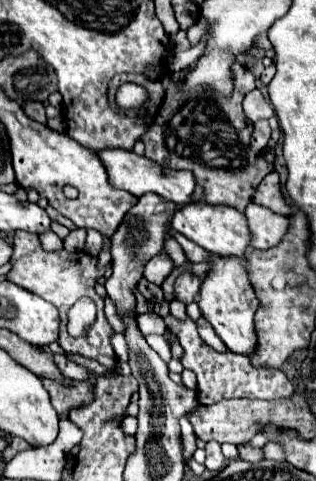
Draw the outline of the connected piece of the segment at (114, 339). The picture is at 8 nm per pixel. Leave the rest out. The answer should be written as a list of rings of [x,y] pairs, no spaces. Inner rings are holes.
[[[115,333],[111,337],[111,344],[119,361],[128,362],[128,344],[121,333]]]

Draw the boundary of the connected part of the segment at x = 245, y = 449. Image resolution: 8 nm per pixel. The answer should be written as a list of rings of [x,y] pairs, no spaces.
[[[238,445],[240,449],[240,459],[244,461],[250,461],[250,463],[256,463],[256,461],[262,461],[262,449],[252,449],[250,445]]]

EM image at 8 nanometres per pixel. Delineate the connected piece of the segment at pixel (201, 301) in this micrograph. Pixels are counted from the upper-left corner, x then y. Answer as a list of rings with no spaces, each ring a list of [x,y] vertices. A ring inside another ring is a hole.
[[[208,255],[206,263],[210,269],[206,271],[198,291],[198,307],[202,317],[214,327],[216,335],[226,343],[230,351],[250,355],[256,347],[254,313],[258,309],[258,297],[254,295],[254,287],[248,279],[246,259],[222,259],[220,255]]]

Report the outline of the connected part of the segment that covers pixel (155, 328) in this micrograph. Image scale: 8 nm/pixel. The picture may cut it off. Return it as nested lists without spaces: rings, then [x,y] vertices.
[[[140,313],[138,315],[138,327],[144,335],[150,335],[150,333],[158,333],[162,335],[164,329],[166,329],[166,323],[160,315],[156,313]]]

